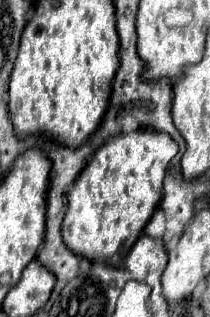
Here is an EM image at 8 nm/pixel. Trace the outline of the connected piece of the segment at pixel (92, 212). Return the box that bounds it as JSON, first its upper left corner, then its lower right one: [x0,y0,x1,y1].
[63,130,177,264]

